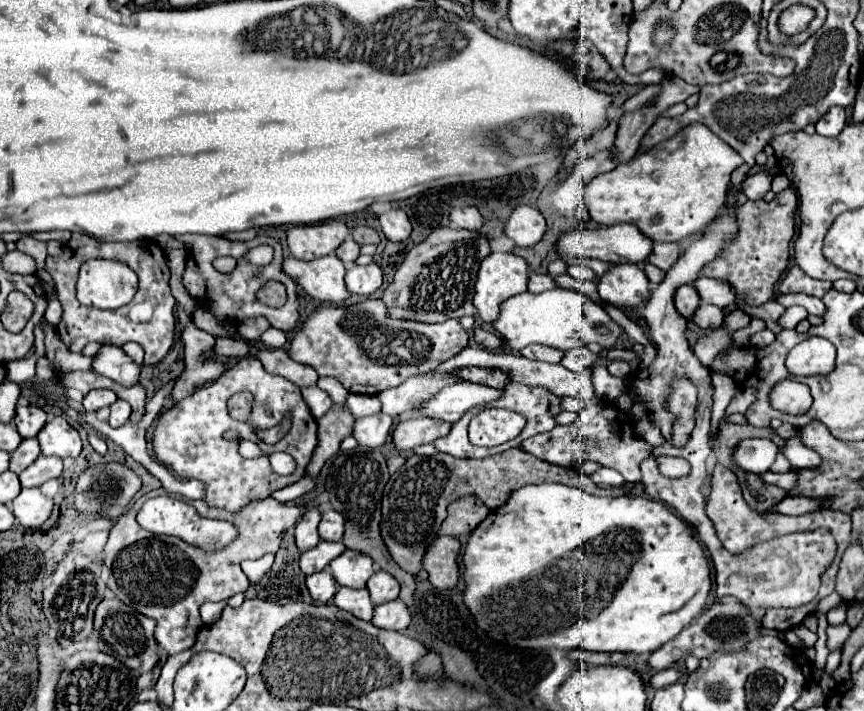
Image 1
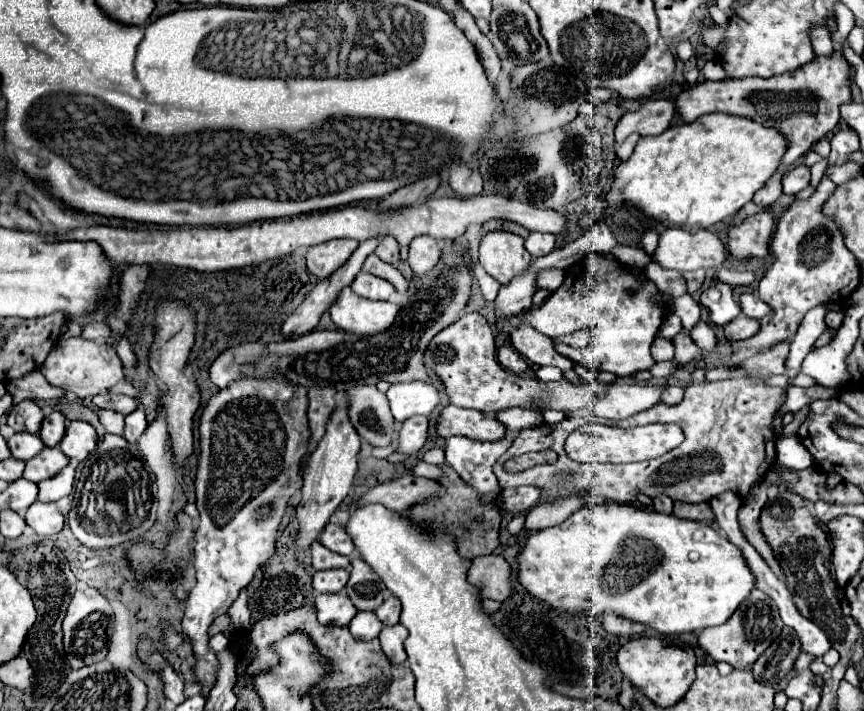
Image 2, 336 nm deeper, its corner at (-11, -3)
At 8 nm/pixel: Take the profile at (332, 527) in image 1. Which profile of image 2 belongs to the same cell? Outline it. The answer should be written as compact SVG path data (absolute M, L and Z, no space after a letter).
M327 524L323 534L321 534L321 540L319 540L325 548L337 552L337 554L343 554L343 556L351 556L355 552L355 546L349 538L349 534L343 530L343 526L335 526L335 524Z

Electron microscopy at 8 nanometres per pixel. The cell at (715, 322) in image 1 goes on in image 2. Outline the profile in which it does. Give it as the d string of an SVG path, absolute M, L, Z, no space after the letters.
M741 314L739 318L735 318L735 322L729 322L725 326L725 338L731 342L747 340L747 338L755 336L757 332L759 332L759 322L753 318L747 318L745 314Z

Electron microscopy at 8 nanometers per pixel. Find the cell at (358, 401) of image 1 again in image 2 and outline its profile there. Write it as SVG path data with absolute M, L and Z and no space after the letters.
M423 380L397 382L387 390L387 400L395 422L403 422L415 414L429 416L439 404L439 392L435 384Z

